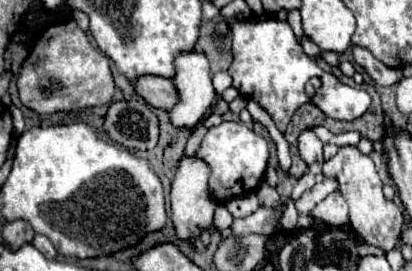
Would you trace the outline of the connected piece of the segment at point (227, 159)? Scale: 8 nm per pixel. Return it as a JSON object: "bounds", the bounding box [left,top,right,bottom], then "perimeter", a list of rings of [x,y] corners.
{"bounds":[197,122,269,204],"perimeter":[[[223,122],[219,126],[209,128],[197,150],[197,156],[201,156],[211,166],[209,186],[213,198],[223,204],[225,200],[247,194],[249,190],[255,190],[259,186],[263,172],[267,168],[269,148],[267,148],[267,140],[255,134],[253,130],[249,130],[243,122]]]}

